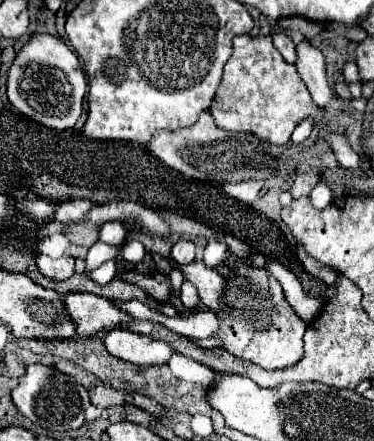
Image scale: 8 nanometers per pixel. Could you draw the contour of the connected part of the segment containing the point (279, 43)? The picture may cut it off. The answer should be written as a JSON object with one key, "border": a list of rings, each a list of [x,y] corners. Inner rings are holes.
{"border":[[[280,33],[280,35],[274,35],[274,45],[276,49],[284,55],[284,59],[288,63],[296,63],[296,45],[292,43],[292,39],[286,35],[286,33]]]}

